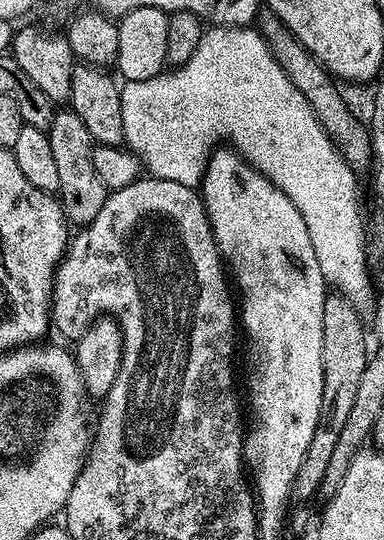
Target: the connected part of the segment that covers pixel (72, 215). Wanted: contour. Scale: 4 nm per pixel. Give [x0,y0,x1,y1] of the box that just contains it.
[45,107,109,227]

